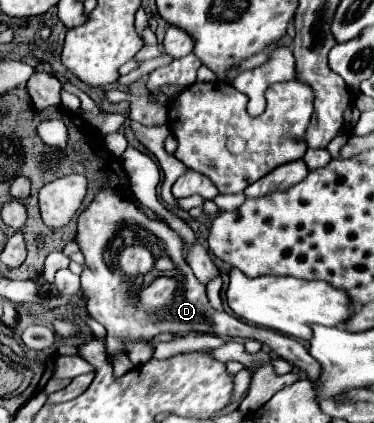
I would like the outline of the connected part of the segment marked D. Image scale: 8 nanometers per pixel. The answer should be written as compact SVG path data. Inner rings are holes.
M102 190L94 196L94 200L88 204L86 210L78 216L78 236L76 242L86 258L84 272L82 272L82 292L86 296L88 314L98 320L102 326L106 326L106 352L118 352L124 350L122 340L124 338L144 338L152 340L154 336L162 332L170 332L176 336L182 334L216 334L216 336L238 336L238 338L250 338L266 344L272 352L276 352L280 358L292 362L300 370L308 374L308 378L318 386L322 376L322 366L318 360L314 360L308 350L290 336L250 326L242 322L236 316L230 316L226 312L216 312L206 298L206 288L194 278L192 268L182 258L182 240L180 236L164 222L150 220L142 210L134 208L130 200L124 200L110 190ZM118 242L134 242L124 246L118 252ZM154 244L160 244L160 248L166 252L166 256L172 260L174 270L170 272L158 272L154 268L156 254L152 250Z

